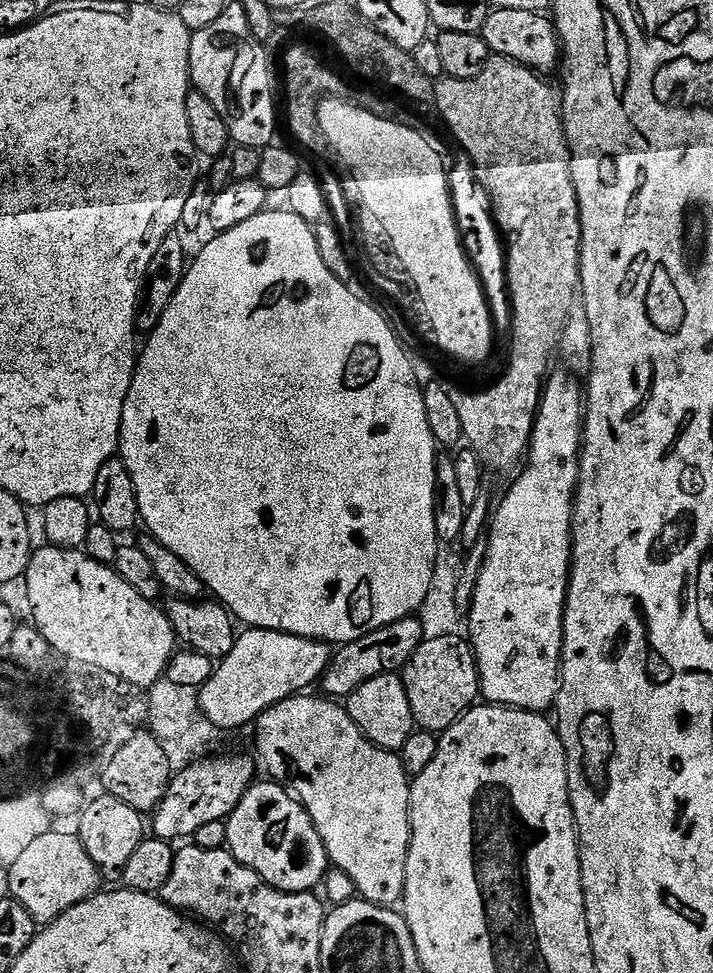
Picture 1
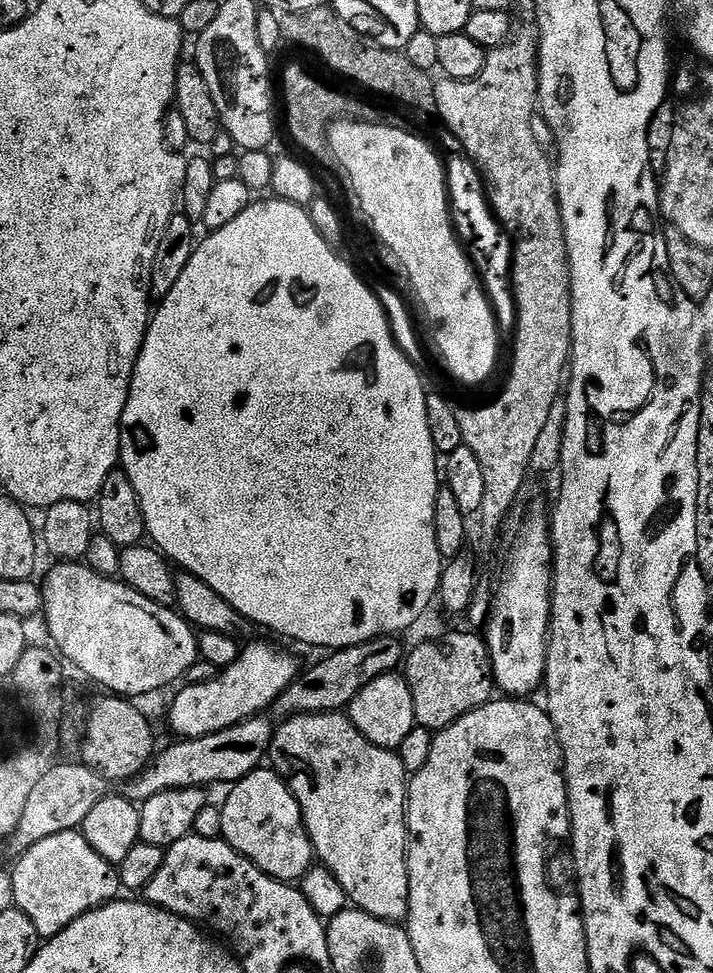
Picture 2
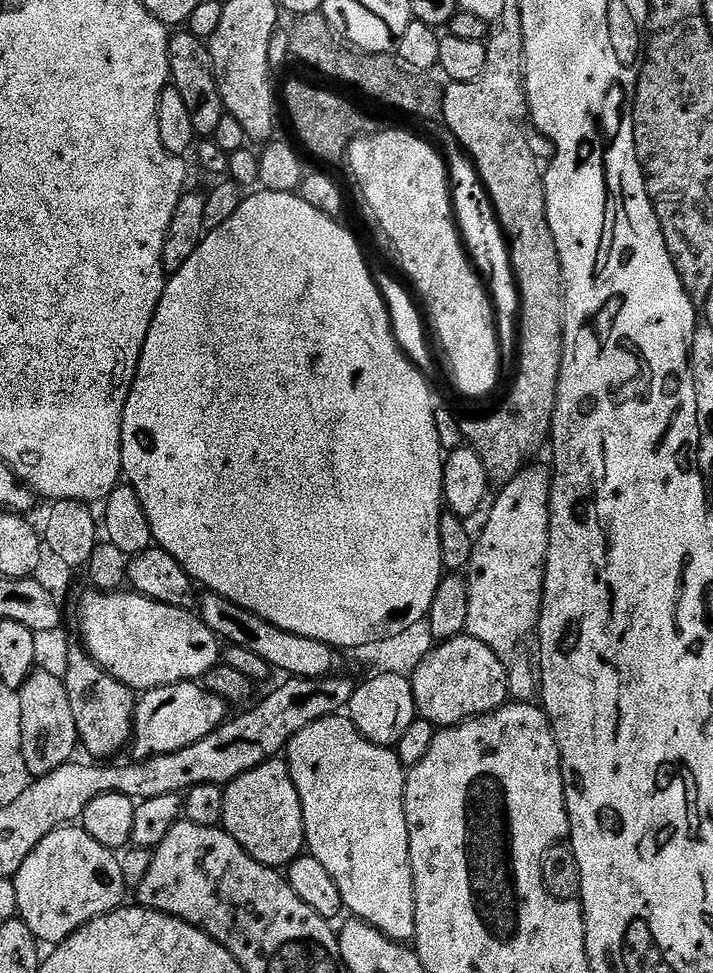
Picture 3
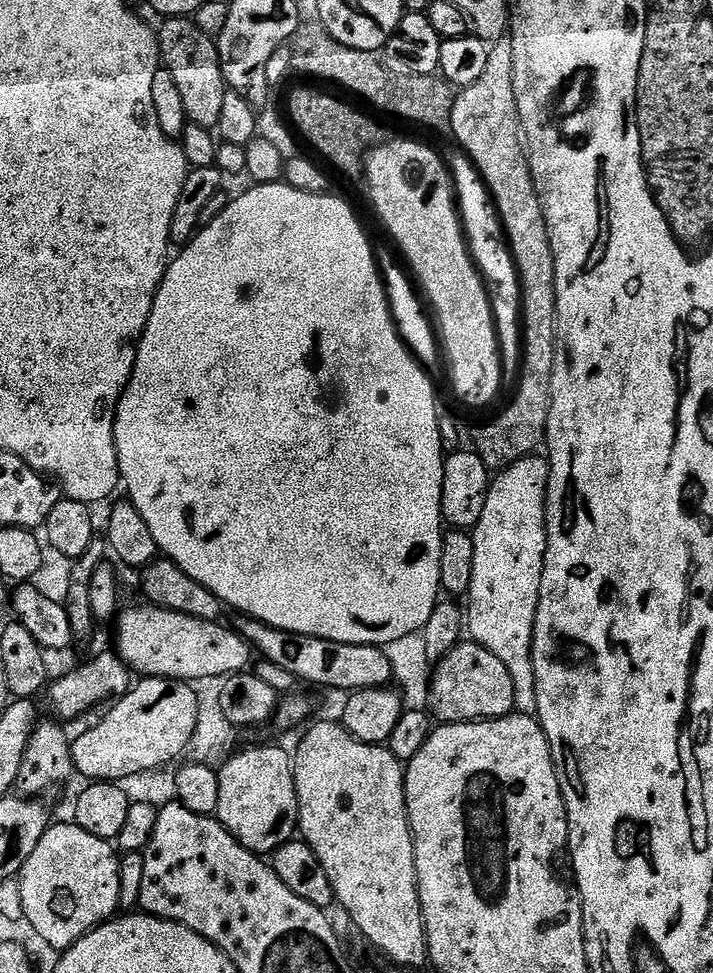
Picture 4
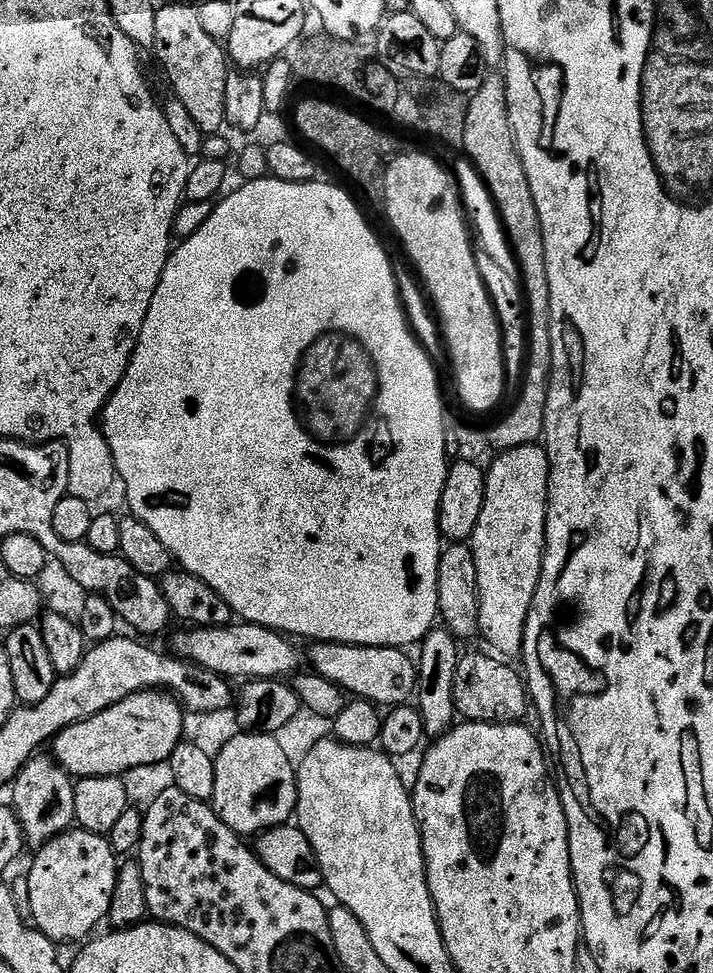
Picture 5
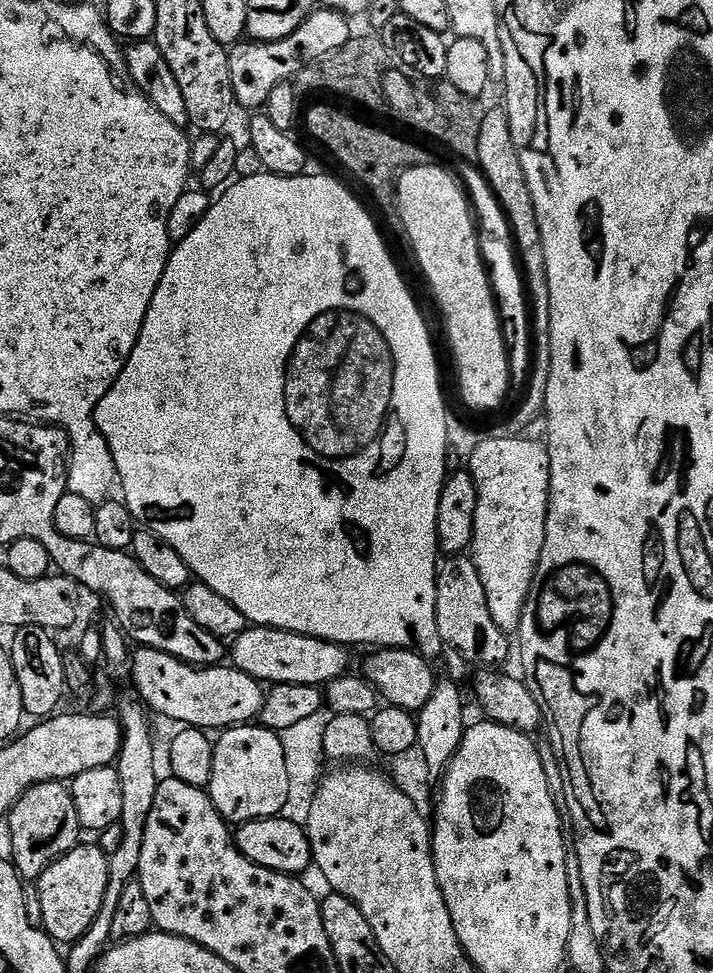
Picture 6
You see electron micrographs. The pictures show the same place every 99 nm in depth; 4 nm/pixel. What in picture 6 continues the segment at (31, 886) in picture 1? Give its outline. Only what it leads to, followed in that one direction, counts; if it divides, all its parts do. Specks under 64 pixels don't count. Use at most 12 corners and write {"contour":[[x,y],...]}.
{"contour":[[81,842],[40,875],[38,920],[75,944],[98,918],[108,856]]}

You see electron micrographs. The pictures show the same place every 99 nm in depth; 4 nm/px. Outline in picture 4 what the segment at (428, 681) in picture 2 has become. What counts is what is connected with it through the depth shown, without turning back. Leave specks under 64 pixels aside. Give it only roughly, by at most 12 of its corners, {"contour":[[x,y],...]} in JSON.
{"contour":[[461,642],[431,673],[440,724],[511,716],[514,682],[481,644]]}

